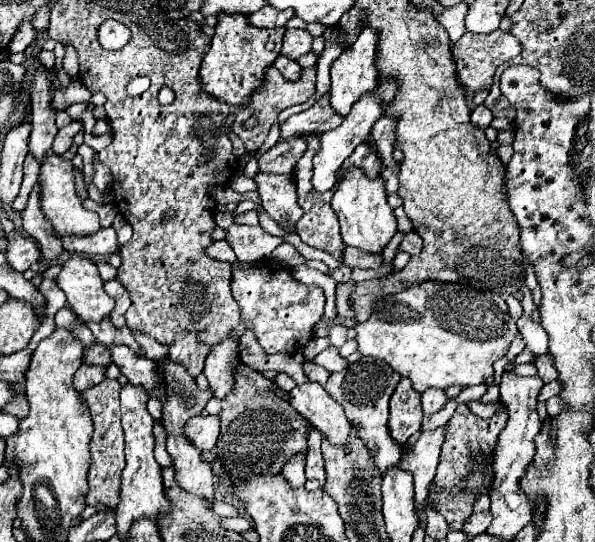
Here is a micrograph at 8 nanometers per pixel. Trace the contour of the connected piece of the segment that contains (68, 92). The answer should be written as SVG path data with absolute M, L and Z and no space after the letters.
M58 76L54 79L54 107L58 111L66 111L66 107L74 103L88 103L90 91L80 83L80 81L70 81L68 87L60 87Z

